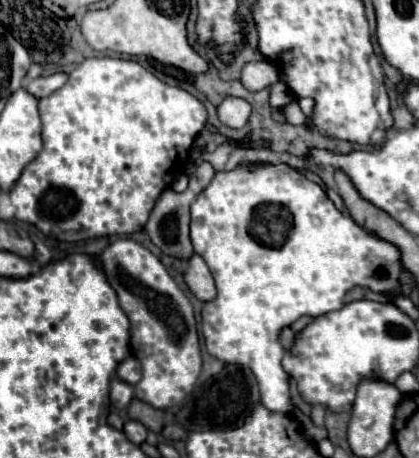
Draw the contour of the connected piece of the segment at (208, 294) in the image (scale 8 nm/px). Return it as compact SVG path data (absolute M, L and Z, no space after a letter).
M191 255L187 259L187 271L183 273L183 281L199 301L211 301L215 297L213 275L199 255Z

